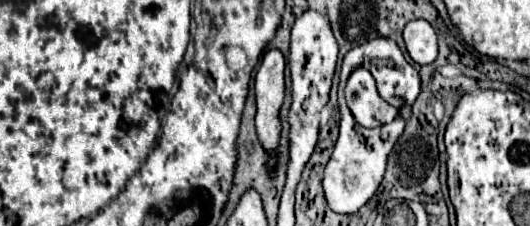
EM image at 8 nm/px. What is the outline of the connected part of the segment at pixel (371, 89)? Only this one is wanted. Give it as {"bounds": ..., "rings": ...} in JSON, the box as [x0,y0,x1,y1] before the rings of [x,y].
{"bounds":[345,67,397,127],"rings":[[[357,67],[349,75],[345,97],[355,121],[363,127],[381,127],[397,117],[397,109],[379,97],[373,75],[365,67]]]}

